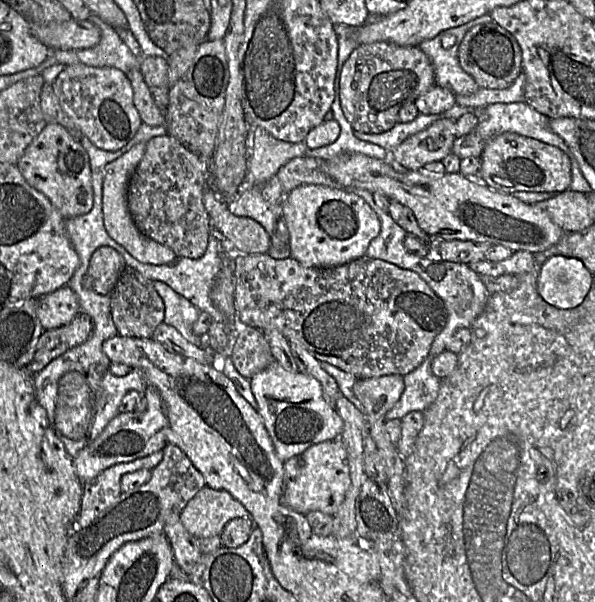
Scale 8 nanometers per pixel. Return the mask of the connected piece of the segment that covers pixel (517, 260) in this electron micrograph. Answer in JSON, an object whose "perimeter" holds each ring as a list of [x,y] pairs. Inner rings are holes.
{"perimeter":[[[518,251],[513,252],[510,257],[499,262],[480,260],[467,265],[479,276],[500,276],[504,274],[521,276],[533,269],[534,254],[528,251]]]}

